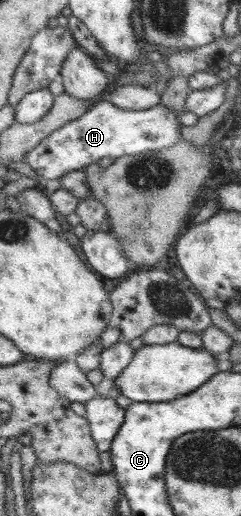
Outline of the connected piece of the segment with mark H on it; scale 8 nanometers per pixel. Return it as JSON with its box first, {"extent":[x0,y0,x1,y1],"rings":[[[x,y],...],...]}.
{"extent":[24,101,181,181],"rings":[[[99,101],[80,118],[67,122],[42,139],[24,154],[24,163],[38,176],[50,181],[64,176],[70,170],[86,169],[86,166],[97,163],[100,158],[118,159],[170,147],[181,137],[180,125],[179,114],[160,103],[148,110],[124,110],[112,102]]]}

